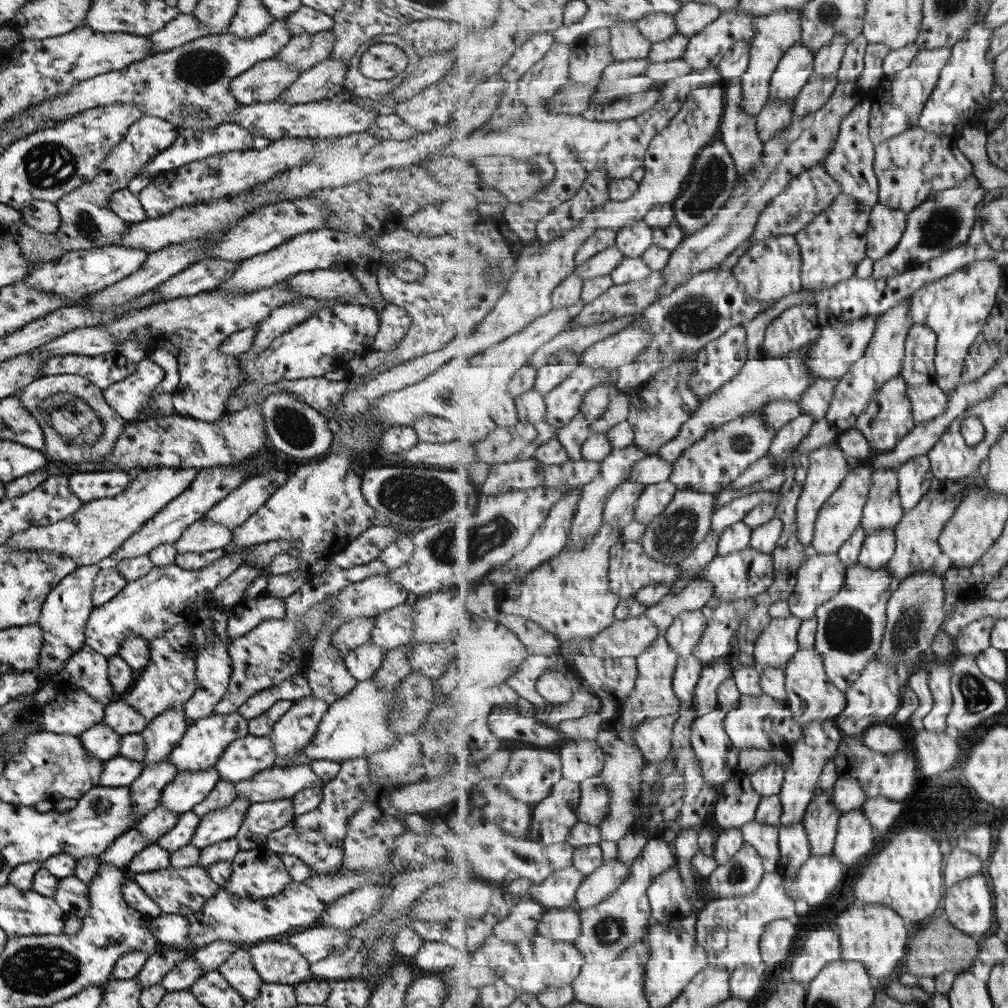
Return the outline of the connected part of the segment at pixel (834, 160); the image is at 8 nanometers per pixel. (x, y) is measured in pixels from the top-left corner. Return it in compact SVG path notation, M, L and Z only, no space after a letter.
M864 101L859 102L859 106L853 110L847 118L845 118L843 124L841 124L840 133L836 140L836 145L832 148L832 151L825 158L824 162L829 174L843 186L843 194L851 194L855 196L857 200L860 200L864 205L874 207L880 202L879 196L879 180L875 174L874 160L876 157L876 144L870 137L869 118L871 117L871 102Z

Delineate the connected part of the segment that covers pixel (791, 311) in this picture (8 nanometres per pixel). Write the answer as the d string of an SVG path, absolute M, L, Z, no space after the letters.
M792 305L768 324L760 356L787 358L792 350L819 339L823 330L816 305Z

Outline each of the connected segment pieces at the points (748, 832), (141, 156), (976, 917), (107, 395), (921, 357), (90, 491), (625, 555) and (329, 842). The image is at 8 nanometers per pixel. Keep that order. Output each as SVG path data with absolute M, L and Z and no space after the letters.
M752 820L740 827L743 838L753 845L764 858L766 872L779 869L780 864L780 827L766 825Z
M143 116L128 127L126 135L118 142L100 164L95 179L79 186L71 193L58 198L54 205L59 213L59 226L54 236L60 240L62 250L89 250L101 246L115 245L124 232L128 232L130 222L121 220L108 208L108 198L115 190L126 189L127 183L141 174L142 168L157 151L167 148L173 142L176 129L171 123L155 117Z
M985 872L947 888L944 910L947 918L959 930L974 938L993 928L995 906L991 884Z
M145 357L136 364L135 372L127 378L114 382L102 390L106 403L121 418L133 422L148 407L148 402L158 391L164 370L150 358Z
M913 326L906 340L906 357L901 374L909 385L921 386L938 382L937 347L937 333L929 326Z
M84 471L71 472L67 477L68 489L79 502L89 502L91 499L112 497L119 494L132 478L127 472Z
M621 540L611 549L611 568L609 582L613 594L617 594L622 600L635 599L639 590L650 585L665 585L673 587L673 583L679 581L682 574L680 564L663 564L648 556L640 542L628 542Z
M350 758L339 763L337 774L322 785L321 802L310 812L294 815L293 820L285 826L270 832L263 845L276 855L296 856L309 867L310 874L338 872L342 866L348 818L357 813L361 803L367 798L369 784L368 763L365 758Z

